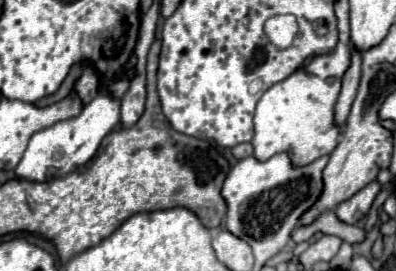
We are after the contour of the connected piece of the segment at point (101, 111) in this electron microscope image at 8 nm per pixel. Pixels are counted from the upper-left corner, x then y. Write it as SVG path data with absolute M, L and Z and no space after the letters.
M98 94L90 104L84 106L80 116L56 122L36 132L30 138L20 164L16 166L16 176L32 182L46 182L48 178L52 180L68 172L74 172L76 168L84 166L88 160L94 158L94 152L98 150L102 138L110 130L114 130L118 122L120 122L120 100L106 94Z

